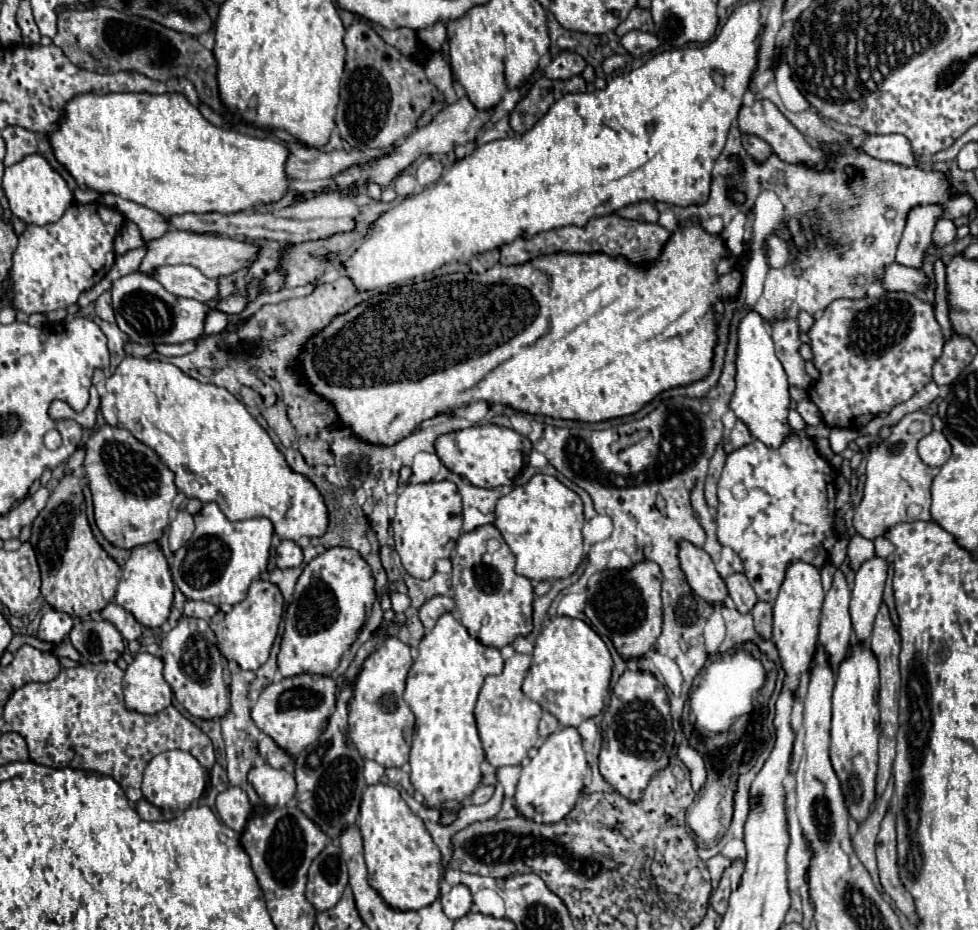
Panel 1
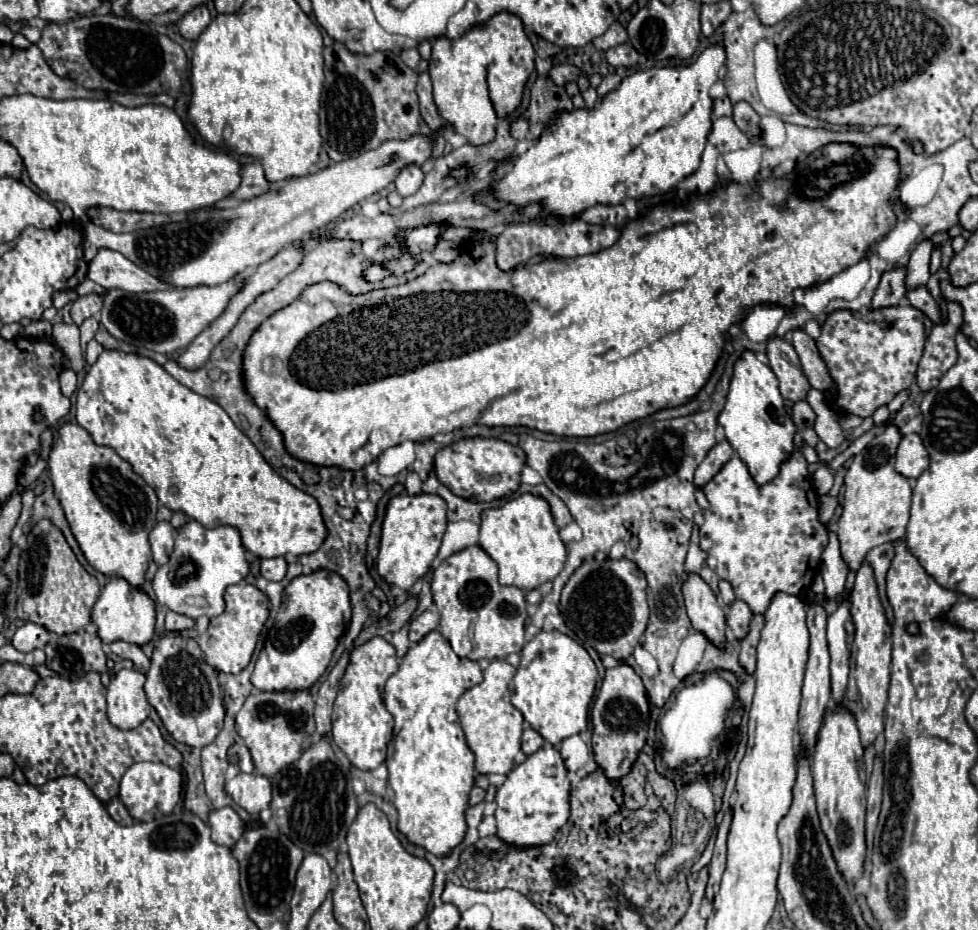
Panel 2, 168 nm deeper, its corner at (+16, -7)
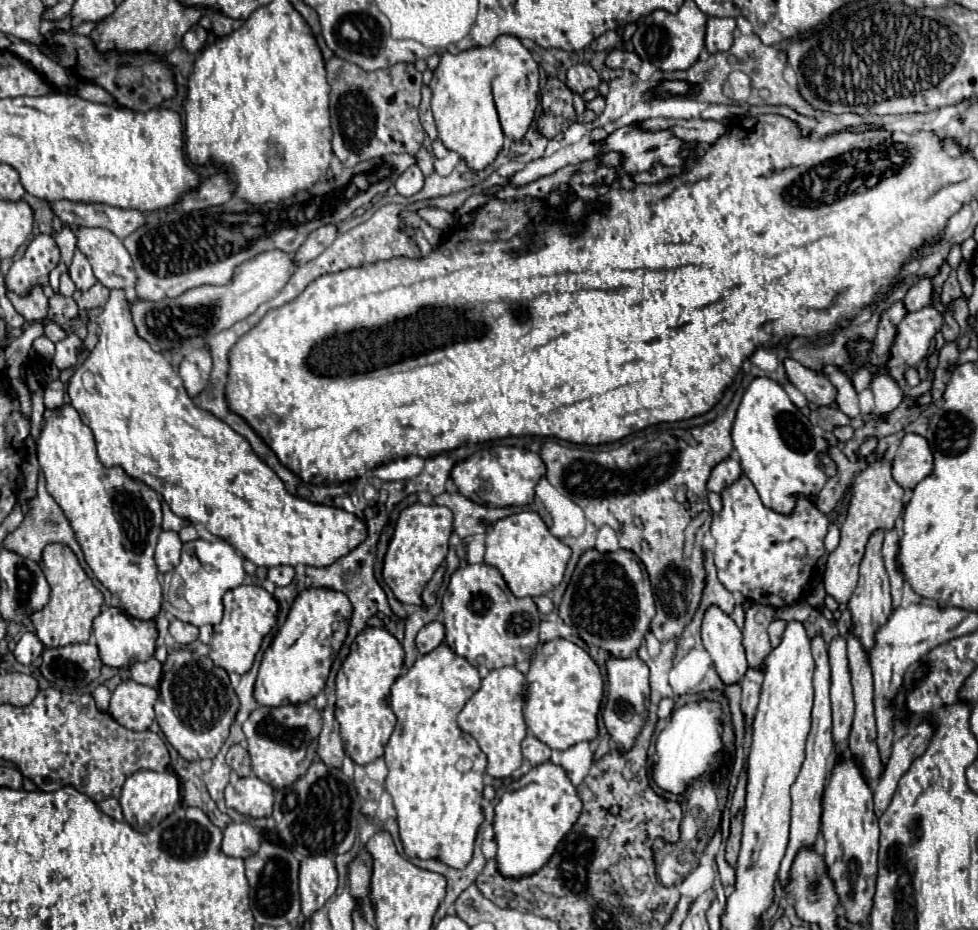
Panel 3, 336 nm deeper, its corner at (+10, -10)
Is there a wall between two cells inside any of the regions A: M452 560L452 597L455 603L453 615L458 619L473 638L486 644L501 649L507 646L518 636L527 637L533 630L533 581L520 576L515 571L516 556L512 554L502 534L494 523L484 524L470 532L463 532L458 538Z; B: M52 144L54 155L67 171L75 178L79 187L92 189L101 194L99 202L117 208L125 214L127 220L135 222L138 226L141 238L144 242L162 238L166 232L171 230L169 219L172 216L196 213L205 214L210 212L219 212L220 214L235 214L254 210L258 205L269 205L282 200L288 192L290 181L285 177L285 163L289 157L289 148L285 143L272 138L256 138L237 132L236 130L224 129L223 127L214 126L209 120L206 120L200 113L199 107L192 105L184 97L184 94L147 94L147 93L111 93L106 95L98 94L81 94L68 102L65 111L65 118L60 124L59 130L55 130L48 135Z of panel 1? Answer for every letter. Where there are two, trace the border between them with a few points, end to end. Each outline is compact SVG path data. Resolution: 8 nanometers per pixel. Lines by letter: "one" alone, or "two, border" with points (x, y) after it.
A: one
B: two, border (101, 195), (107, 192), (115, 193), (145, 205), (168, 219)

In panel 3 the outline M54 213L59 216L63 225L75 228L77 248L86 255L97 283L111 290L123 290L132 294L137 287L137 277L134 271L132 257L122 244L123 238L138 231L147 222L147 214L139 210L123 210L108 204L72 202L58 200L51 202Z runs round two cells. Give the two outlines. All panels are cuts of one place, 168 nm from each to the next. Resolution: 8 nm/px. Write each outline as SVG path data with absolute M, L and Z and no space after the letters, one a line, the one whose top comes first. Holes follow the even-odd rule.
M58 200L51 202L54 213L63 225L73 228L105 228L123 240L147 222L147 214L139 210L123 210L108 204L72 202Z
M75 228L77 248L86 255L97 283L132 294L137 287L132 257L122 240L105 228Z

